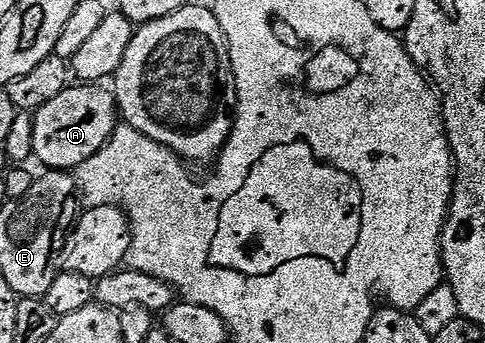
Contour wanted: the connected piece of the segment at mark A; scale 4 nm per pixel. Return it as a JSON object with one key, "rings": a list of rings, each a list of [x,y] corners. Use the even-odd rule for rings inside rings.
{"rings":[[[73,83],[68,89],[63,90],[51,103],[47,103],[42,109],[36,110],[33,118],[35,123],[35,135],[33,136],[33,157],[45,164],[49,171],[73,171],[76,165],[92,162],[95,154],[109,142],[109,136],[119,124],[119,110],[112,92],[109,93],[97,83]]]}

